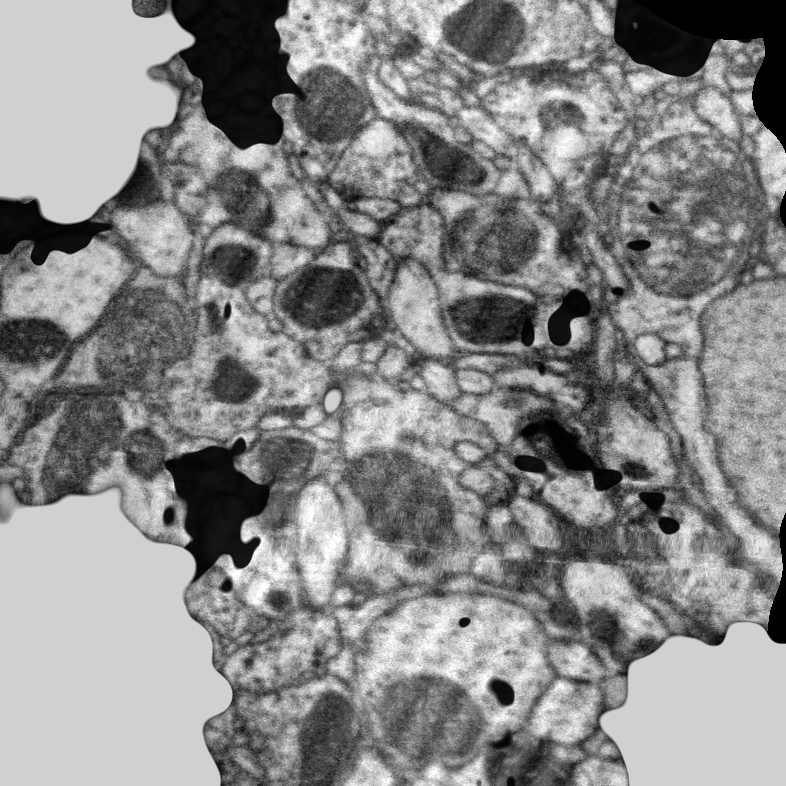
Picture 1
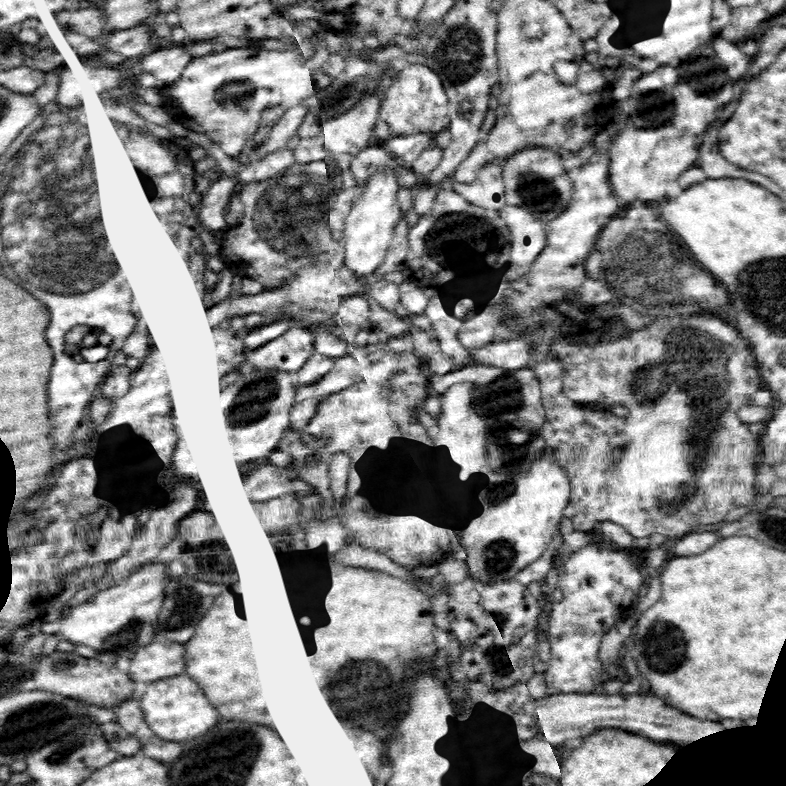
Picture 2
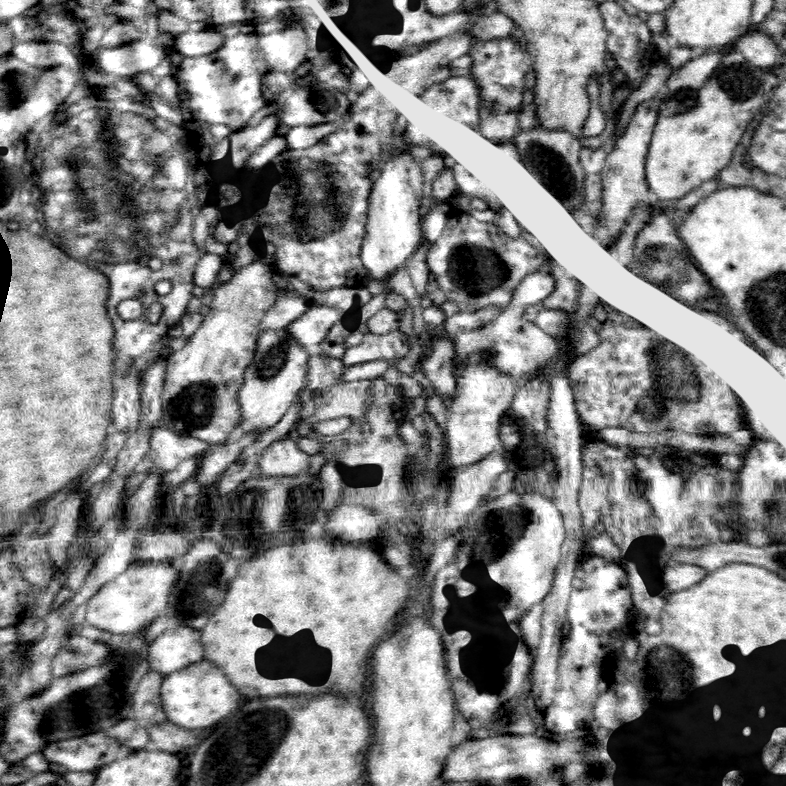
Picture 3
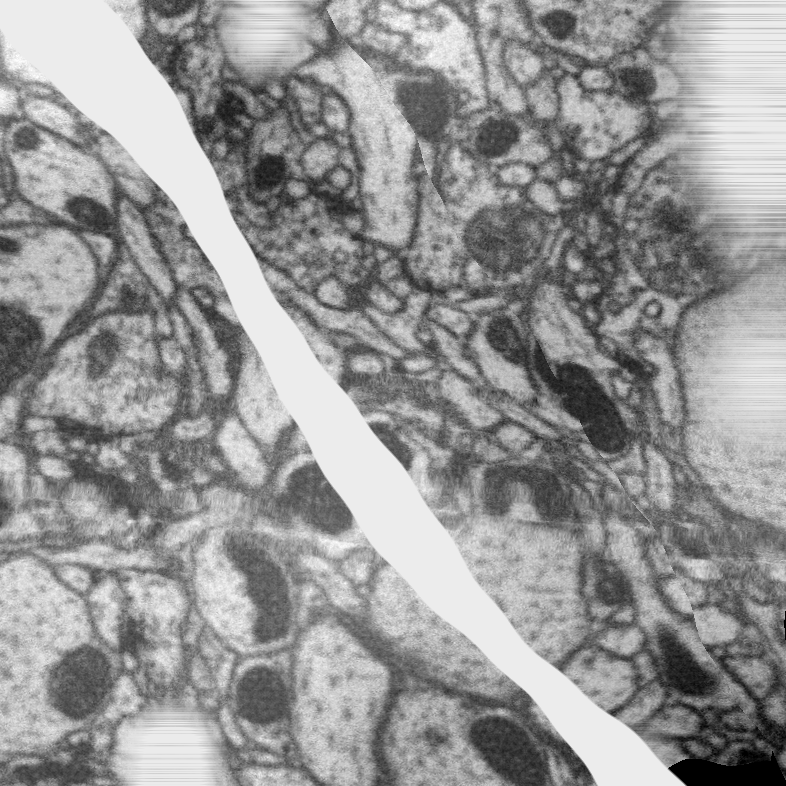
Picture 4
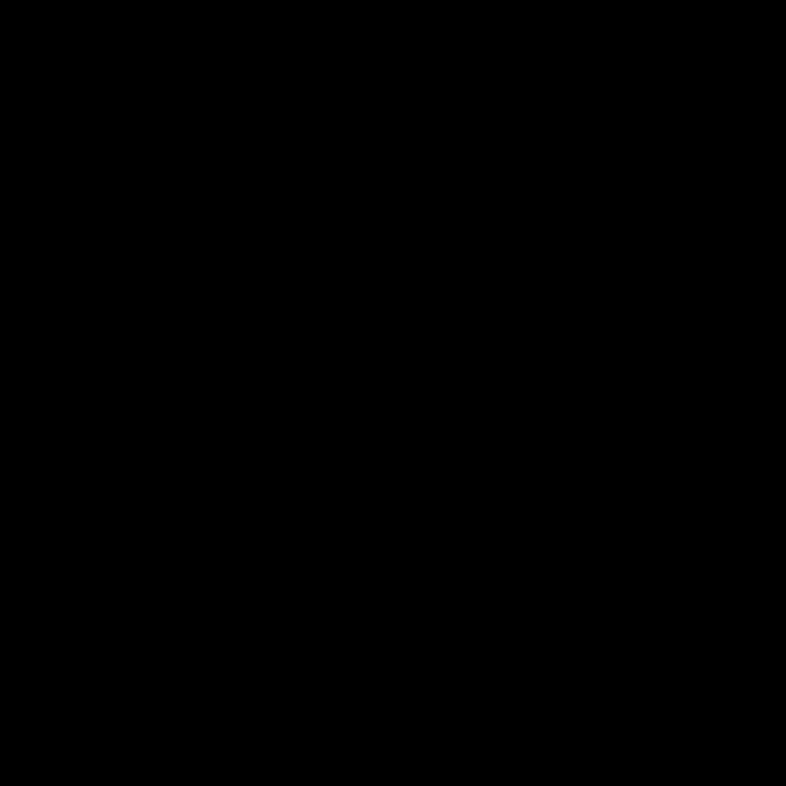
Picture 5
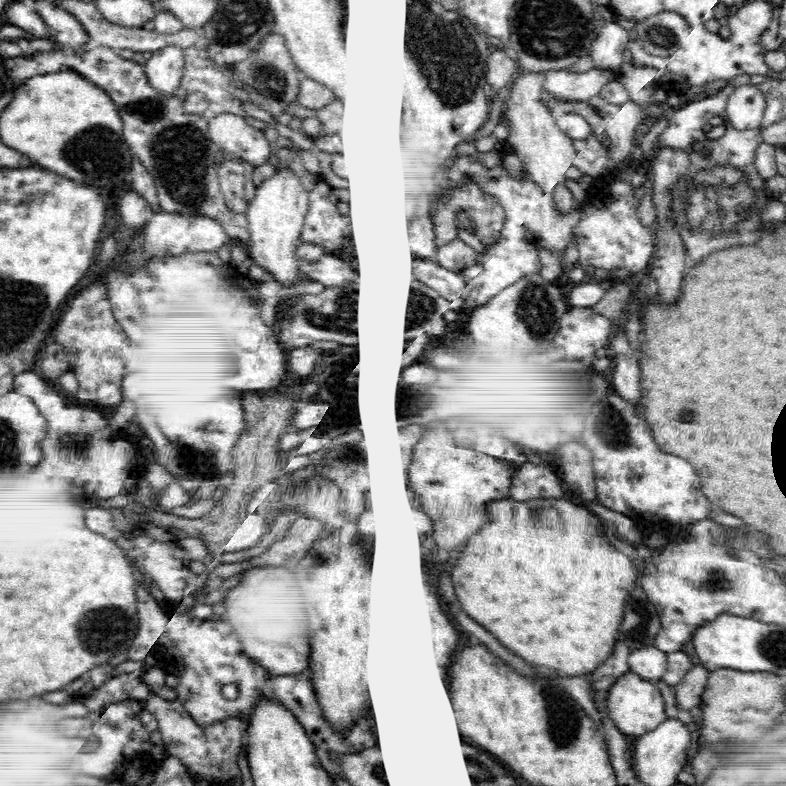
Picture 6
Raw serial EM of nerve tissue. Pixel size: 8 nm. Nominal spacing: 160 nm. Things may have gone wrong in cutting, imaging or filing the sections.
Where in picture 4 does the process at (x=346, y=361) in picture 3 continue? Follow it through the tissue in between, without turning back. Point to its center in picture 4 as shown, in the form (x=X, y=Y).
(x=402, y=329)

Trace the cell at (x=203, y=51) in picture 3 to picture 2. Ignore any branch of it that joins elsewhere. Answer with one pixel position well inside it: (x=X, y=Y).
(x=168, y=64)

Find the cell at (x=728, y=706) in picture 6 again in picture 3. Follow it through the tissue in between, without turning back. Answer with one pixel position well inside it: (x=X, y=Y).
(x=78, y=654)

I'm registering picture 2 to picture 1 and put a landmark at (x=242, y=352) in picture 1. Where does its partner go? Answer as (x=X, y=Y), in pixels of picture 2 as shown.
(x=539, y=298)

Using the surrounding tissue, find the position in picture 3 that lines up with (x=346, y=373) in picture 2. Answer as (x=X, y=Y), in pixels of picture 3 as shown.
(x=348, y=362)

